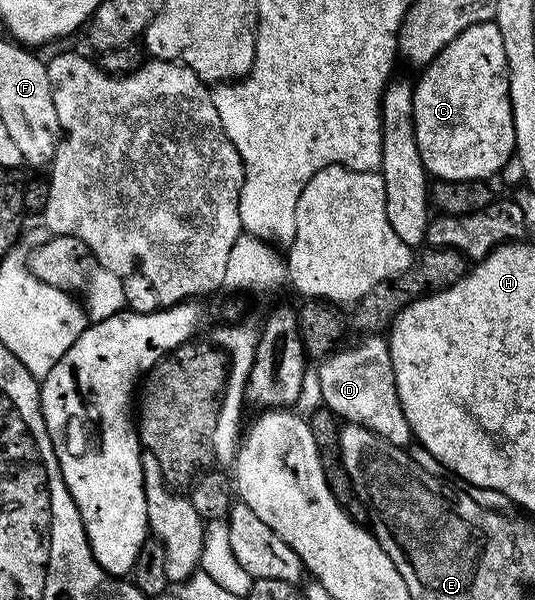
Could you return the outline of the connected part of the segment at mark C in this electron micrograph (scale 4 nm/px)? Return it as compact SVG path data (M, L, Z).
M493 21L476 23L452 43L448 43L441 51L430 61L429 65L421 70L422 78L419 79L418 85L413 86L414 91L414 130L416 131L416 147L420 147L420 159L424 163L427 174L431 178L440 181L486 181L490 176L501 174L502 168L508 163L508 159L515 156L514 151L514 124L512 123L512 103L508 99L508 63L504 59L504 38L500 36L500 27Z

